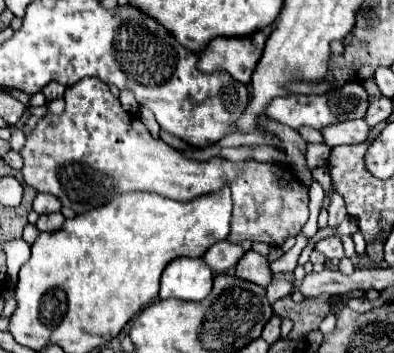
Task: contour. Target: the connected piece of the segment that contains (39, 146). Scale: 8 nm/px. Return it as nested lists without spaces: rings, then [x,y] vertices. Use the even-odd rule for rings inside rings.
[[[97,78],[79,80],[75,86],[67,88],[65,112],[59,116],[47,114],[45,118],[41,118],[37,128],[27,134],[27,142],[21,150],[21,156],[25,160],[25,166],[21,170],[25,184],[35,188],[37,192],[57,196],[63,206],[75,210],[77,214],[107,204],[115,194],[157,192],[165,198],[187,202],[203,194],[219,192],[227,184],[233,190],[233,218],[227,240],[233,244],[251,240],[265,242],[269,246],[281,246],[289,236],[297,236],[309,218],[309,190],[297,178],[293,178],[293,170],[289,166],[255,160],[245,160],[237,164],[219,156],[207,162],[189,160],[163,140],[153,138],[147,126],[139,120],[139,116],[123,110],[121,102],[117,100],[117,96],[111,94],[109,86]]]

